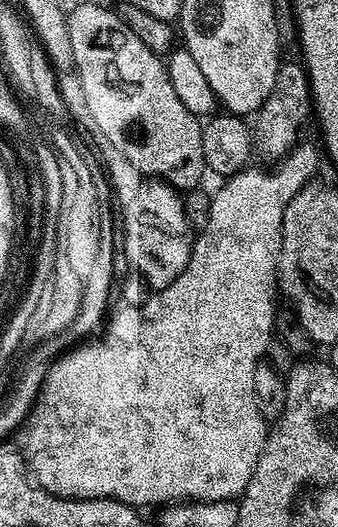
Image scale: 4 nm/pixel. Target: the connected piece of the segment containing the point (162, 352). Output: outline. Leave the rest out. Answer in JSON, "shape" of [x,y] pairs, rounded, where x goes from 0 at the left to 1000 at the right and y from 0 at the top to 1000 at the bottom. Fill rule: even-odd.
{"shape":[[[891,268],[808,315],[817,317],[808,324],[778,324],[757,315],[672,334],[654,345],[663,349],[633,362],[615,425],[577,448],[562,495],[518,533],[491,541],[491,548],[441,558],[417,583],[358,581],[358,590],[317,607],[299,643],[240,649],[213,664],[186,668],[148,696],[130,719],[142,734],[118,734],[130,750],[118,780],[130,780],[130,787],[107,795],[107,818],[95,818],[95,871],[77,884],[92,907],[154,939],[186,947],[334,947],[405,966],[470,964],[547,951],[657,954],[719,939],[740,905],[751,905],[751,890],[781,858],[781,837],[799,824],[775,784],[763,784],[763,761],[751,753],[751,700],[763,700],[790,676],[793,655],[808,649],[811,622],[822,613],[814,560],[822,560],[834,412],[846,404],[846,389],[858,389],[876,368],[938,338],[947,294],[929,273]]]}

